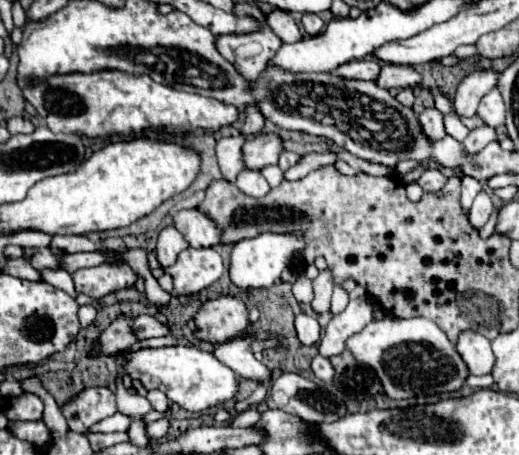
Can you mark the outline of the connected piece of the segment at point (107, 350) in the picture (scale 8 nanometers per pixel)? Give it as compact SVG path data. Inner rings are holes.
M118 316L118 318L98 336L100 344L104 346L104 350L96 350L96 346L92 346L90 356L94 356L94 354L108 354L108 356L112 356L112 354L116 354L116 352L132 346L138 338L134 336L130 324L132 324L132 318L128 318L128 316Z

